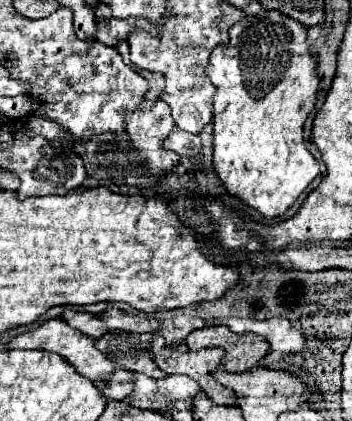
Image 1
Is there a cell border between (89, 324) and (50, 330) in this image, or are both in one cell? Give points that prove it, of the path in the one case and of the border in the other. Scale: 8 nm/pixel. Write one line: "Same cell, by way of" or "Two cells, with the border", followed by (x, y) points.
Two cells, with the border (60, 318), (63, 319), (63, 321), (66, 321), (71, 327), (73, 327), (73, 329), (80, 331), (80, 334), (90, 337), (94, 340)

